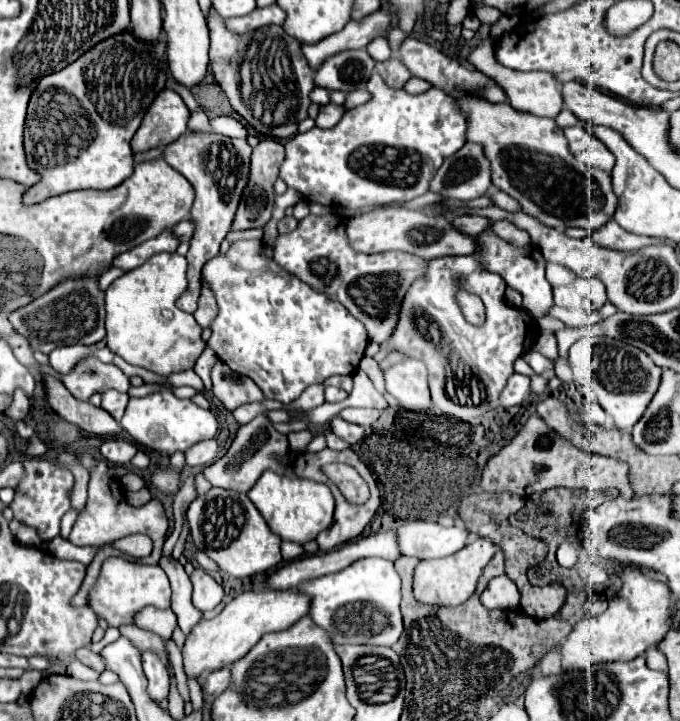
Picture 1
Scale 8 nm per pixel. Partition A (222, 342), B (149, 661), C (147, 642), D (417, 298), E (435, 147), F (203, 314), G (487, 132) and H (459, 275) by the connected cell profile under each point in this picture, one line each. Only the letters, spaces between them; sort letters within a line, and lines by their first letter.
A
B
C
D H
E
F
G

